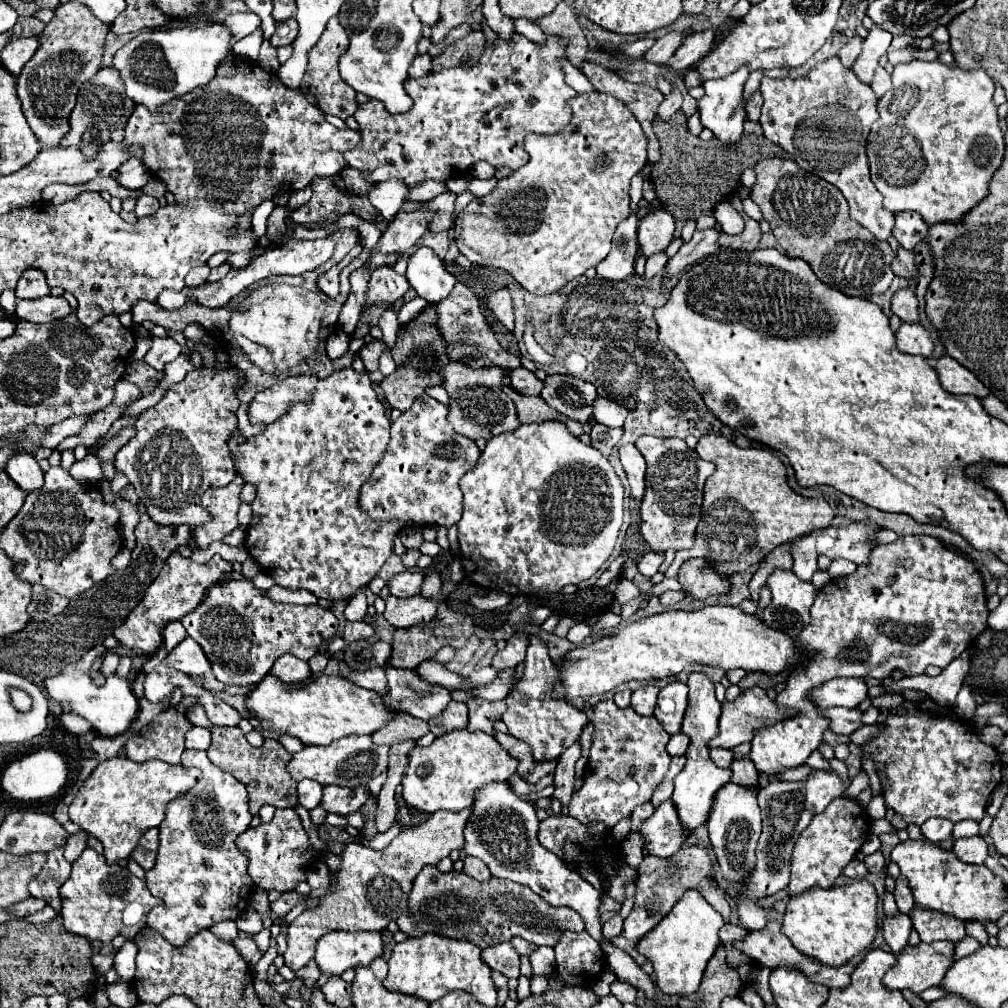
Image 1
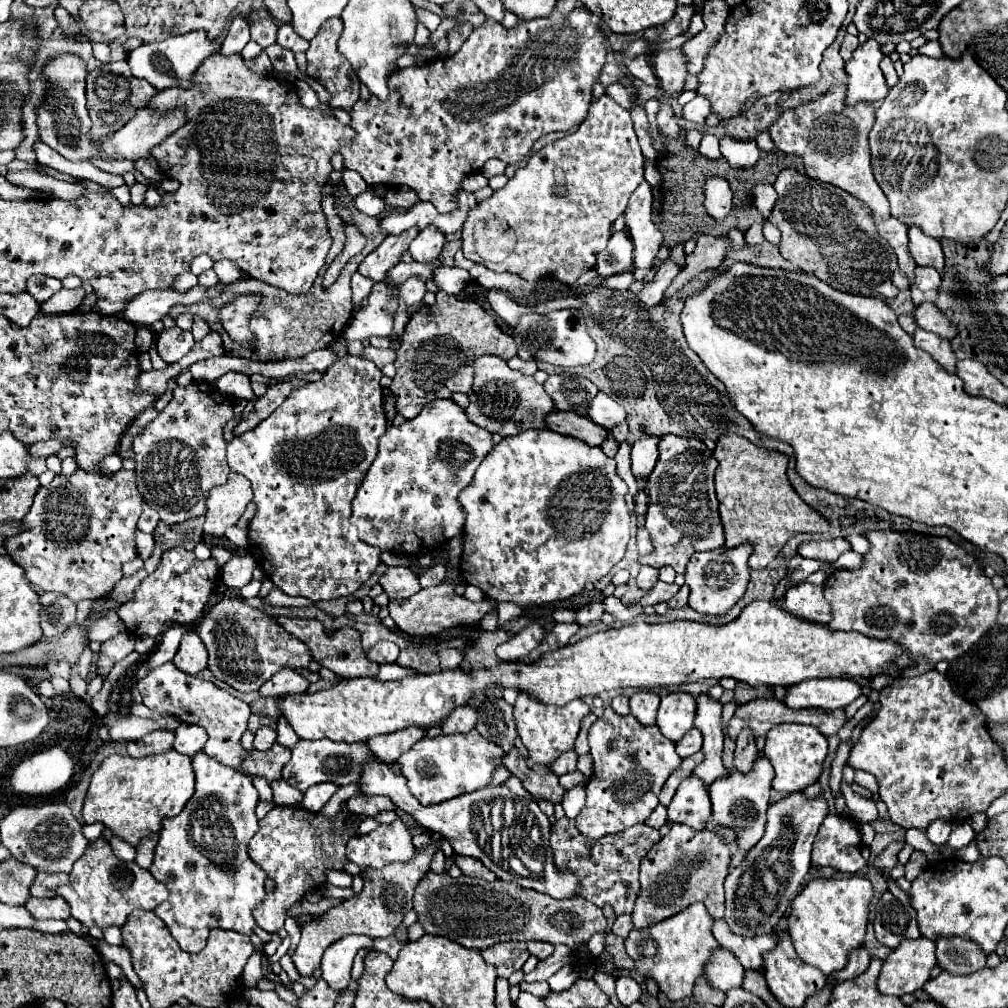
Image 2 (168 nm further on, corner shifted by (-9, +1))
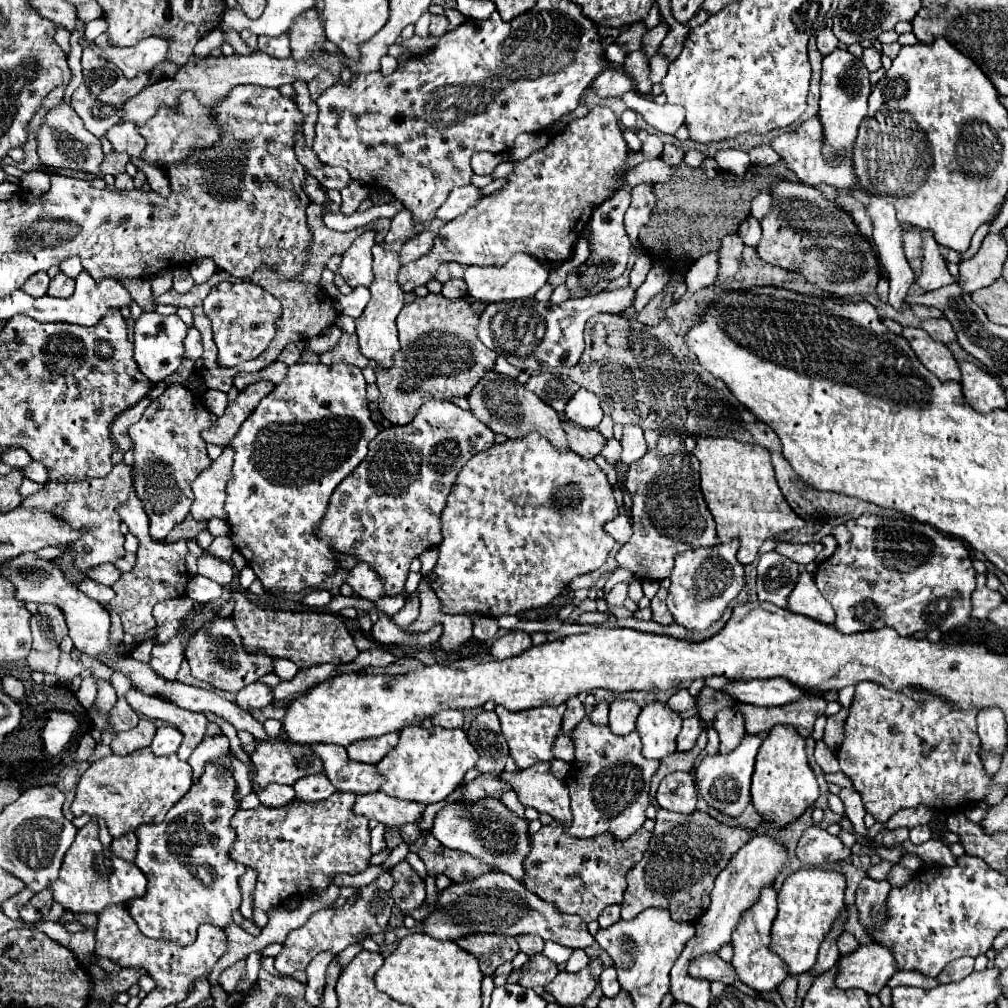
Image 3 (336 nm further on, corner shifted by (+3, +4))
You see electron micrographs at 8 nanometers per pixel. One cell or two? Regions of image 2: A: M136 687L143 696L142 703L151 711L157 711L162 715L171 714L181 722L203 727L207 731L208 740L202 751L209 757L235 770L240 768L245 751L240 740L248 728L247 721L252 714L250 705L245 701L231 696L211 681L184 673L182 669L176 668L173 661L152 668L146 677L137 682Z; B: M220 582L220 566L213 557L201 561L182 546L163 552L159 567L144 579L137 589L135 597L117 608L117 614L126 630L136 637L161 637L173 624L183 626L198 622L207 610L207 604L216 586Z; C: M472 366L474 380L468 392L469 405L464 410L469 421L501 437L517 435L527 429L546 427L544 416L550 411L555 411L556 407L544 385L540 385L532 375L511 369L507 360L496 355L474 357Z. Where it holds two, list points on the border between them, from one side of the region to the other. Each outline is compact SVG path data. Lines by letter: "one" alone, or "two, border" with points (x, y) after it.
A: one
B: one
C: one

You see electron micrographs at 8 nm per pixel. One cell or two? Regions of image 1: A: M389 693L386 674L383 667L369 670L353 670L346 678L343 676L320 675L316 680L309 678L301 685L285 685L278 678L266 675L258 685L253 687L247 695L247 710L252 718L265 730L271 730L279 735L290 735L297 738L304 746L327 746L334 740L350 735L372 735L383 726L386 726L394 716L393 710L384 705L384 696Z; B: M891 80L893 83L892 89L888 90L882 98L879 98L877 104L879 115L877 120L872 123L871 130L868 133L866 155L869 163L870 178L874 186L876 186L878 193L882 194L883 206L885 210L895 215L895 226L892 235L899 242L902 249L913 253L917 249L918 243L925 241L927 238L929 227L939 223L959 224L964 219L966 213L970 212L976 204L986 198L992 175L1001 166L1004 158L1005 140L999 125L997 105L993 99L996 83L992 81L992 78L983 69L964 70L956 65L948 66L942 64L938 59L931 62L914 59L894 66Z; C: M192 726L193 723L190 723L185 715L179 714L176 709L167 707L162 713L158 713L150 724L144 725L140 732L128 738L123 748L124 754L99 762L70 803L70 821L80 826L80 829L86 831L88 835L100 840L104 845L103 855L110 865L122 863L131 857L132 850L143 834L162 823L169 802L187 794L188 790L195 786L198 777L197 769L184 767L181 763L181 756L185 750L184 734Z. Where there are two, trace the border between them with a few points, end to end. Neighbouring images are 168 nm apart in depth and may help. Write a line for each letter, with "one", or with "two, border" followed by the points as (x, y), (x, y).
A: two, border (345, 678), (365, 687), (384, 695)
B: two, border (895, 215), (900, 212), (915, 212), (929, 226)
C: two, border (123, 754), (136, 762), (154, 758), (173, 764), (181, 763)

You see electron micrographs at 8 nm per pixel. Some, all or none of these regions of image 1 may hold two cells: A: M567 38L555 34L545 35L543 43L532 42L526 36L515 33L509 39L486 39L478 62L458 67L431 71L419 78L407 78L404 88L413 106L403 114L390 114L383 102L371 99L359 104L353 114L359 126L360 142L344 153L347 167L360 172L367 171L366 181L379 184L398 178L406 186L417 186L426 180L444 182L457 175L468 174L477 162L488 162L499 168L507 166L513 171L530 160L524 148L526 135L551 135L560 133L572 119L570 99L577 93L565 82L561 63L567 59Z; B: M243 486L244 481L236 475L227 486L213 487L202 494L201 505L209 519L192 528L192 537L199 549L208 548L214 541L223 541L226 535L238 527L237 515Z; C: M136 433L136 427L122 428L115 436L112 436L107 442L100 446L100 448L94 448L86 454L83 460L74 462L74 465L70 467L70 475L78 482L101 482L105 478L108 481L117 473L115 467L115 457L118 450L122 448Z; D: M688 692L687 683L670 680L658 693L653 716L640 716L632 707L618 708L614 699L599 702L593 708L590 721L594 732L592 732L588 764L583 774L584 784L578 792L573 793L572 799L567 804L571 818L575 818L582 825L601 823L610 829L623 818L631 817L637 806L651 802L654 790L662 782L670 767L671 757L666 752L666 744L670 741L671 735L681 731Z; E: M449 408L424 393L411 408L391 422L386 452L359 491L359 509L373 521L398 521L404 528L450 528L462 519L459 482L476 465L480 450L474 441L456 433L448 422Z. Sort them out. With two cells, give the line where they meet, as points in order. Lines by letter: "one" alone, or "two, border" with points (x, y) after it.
A: one
B: one
C: two, border (94, 450), (102, 472), (106, 477)
D: two, border (652, 717), (661, 726), (671, 734)
E: one

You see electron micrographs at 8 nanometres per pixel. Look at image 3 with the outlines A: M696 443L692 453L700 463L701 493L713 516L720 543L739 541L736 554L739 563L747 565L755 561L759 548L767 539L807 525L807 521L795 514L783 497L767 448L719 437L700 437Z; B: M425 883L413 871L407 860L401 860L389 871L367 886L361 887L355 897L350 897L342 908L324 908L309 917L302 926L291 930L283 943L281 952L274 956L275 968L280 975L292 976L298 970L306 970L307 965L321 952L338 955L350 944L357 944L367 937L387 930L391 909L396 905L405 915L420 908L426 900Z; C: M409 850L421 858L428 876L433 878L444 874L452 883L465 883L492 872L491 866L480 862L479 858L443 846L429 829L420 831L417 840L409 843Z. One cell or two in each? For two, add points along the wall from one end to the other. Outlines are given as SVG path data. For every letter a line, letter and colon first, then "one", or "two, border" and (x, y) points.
A: one
B: two, border (389, 871), (389, 875), (393, 880), (391, 897), (394, 904)
C: one

